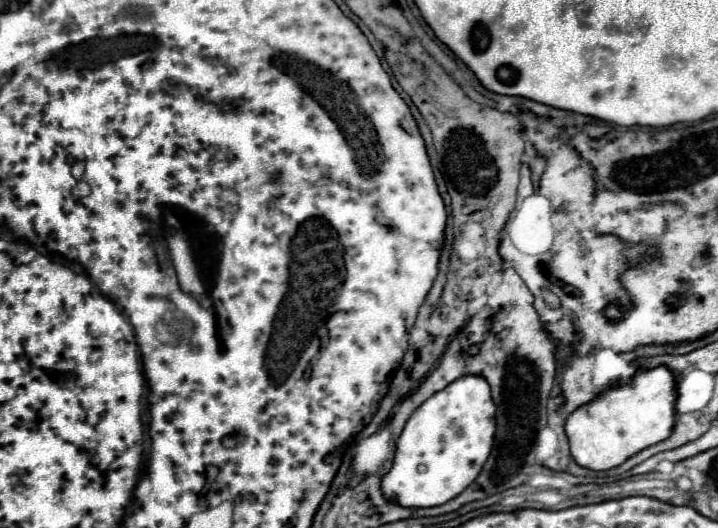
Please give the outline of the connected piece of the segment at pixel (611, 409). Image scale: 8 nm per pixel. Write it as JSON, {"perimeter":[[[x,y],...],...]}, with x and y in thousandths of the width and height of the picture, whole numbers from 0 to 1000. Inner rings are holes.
{"perimeter":[[[932,697],[890,701],[876,727],[843,739],[826,761],[806,769],[787,799],[795,867],[820,890],[840,894],[868,879],[896,848],[935,826],[940,803],[940,712]]]}

